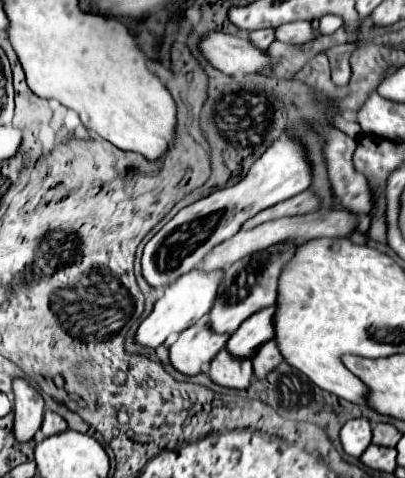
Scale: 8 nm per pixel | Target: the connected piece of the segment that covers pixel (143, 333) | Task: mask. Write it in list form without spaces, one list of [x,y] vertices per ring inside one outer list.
[[[195,268],[189,274],[181,276],[177,282],[169,284],[165,288],[163,296],[155,302],[153,312],[137,328],[135,342],[139,346],[145,346],[145,348],[157,348],[163,342],[167,342],[169,338],[173,338],[175,334],[187,330],[187,326],[193,326],[205,314],[209,314],[221,276],[223,276],[223,272],[201,272],[201,270]]]

